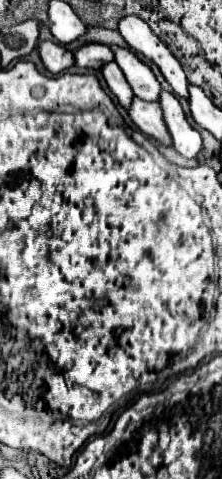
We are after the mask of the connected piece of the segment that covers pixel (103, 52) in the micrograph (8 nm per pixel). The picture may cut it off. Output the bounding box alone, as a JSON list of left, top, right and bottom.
[73,42,111,70]

